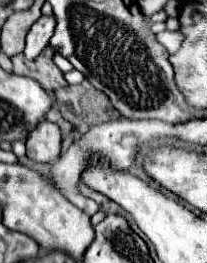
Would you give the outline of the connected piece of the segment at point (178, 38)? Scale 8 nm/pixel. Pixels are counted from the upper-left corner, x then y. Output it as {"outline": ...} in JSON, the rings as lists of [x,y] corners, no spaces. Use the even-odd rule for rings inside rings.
{"outline":[[[160,32],[160,34],[156,34],[156,40],[158,40],[170,54],[174,54],[174,52],[180,48],[180,44],[182,44],[182,34],[180,34],[180,32]]]}

